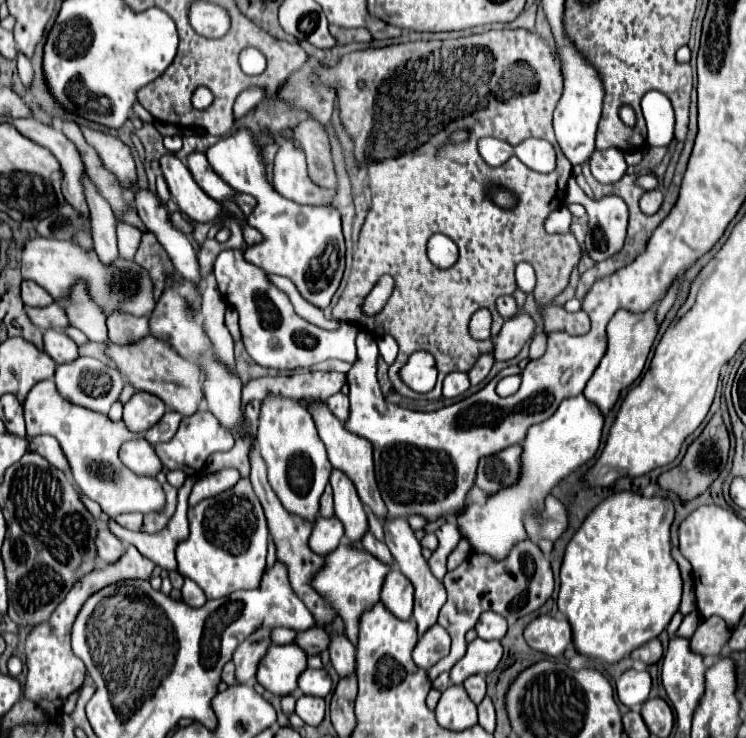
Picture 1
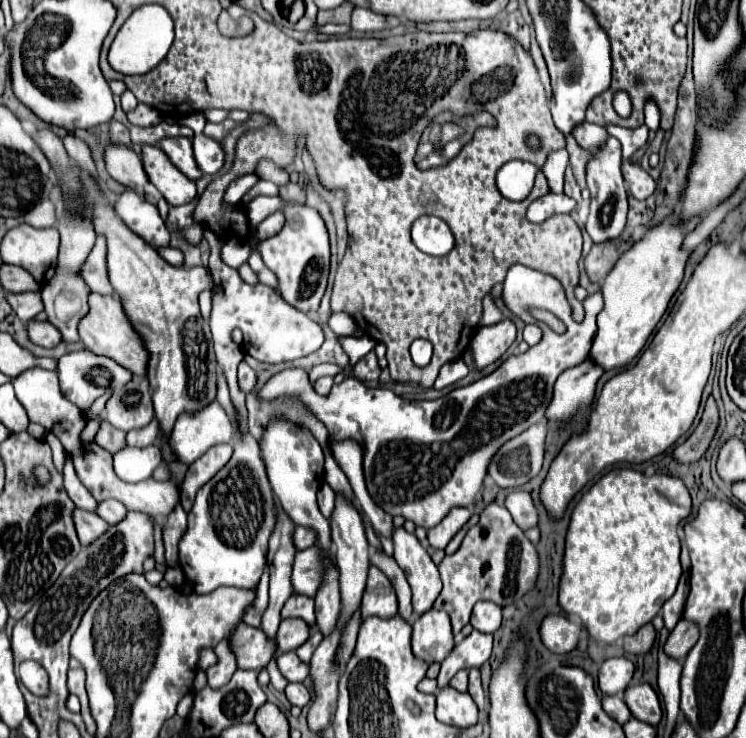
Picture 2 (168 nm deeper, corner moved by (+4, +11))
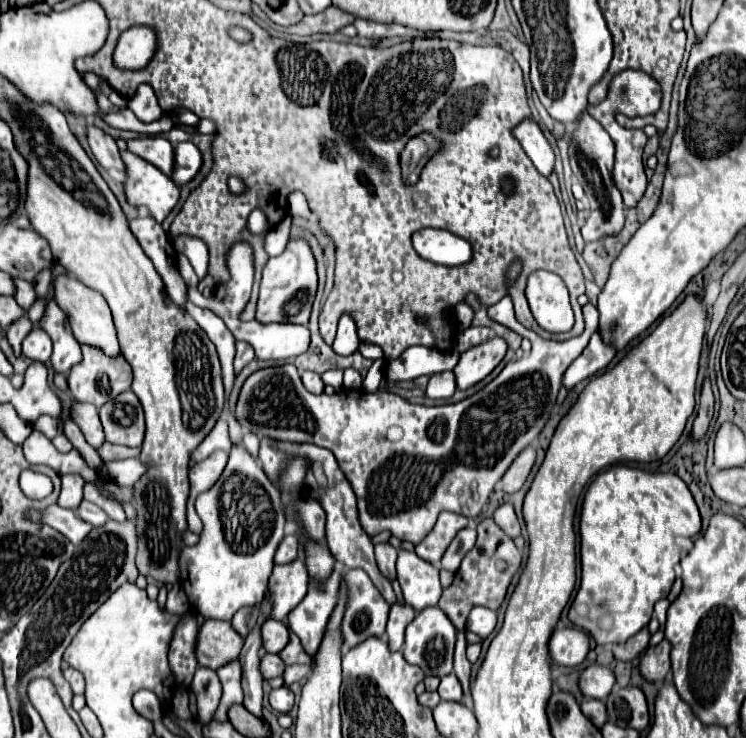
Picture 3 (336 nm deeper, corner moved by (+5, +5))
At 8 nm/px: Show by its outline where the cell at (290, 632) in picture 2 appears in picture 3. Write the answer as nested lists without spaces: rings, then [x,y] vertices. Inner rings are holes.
[[[269,619],[265,621],[265,627],[261,631],[263,631],[263,647],[267,649],[267,653],[281,653],[289,643],[289,627],[285,621]]]

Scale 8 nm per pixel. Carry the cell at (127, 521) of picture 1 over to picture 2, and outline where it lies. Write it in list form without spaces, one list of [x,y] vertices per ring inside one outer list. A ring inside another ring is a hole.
[[[106,499],[106,501],[100,501],[98,503],[98,509],[96,513],[108,523],[108,525],[116,525],[118,521],[122,521],[122,517],[128,513],[126,507],[114,499]]]

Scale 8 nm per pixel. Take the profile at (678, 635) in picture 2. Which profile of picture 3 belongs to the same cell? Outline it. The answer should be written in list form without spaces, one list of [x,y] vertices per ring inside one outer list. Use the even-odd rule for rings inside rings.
[[[663,639],[661,645],[649,647],[641,659],[639,669],[647,681],[653,683],[665,681],[665,675],[671,671],[671,643]]]

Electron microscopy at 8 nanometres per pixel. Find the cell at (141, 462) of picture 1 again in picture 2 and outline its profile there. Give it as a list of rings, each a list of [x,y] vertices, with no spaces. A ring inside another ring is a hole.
[[[102,421],[100,429],[98,429],[96,437],[94,437],[94,443],[102,445],[102,449],[106,449],[110,453],[116,453],[118,449],[124,447],[124,435],[126,435],[124,431],[118,431],[108,421]]]

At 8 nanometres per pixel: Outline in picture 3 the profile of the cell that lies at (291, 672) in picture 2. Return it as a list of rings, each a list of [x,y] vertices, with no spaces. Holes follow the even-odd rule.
[[[265,655],[261,661],[261,671],[263,671],[265,679],[281,677],[285,673],[285,663],[279,655]]]

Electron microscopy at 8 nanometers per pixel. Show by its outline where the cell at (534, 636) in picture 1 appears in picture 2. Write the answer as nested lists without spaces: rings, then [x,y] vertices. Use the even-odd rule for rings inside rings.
[[[548,615],[542,621],[540,637],[542,637],[542,643],[552,653],[570,653],[578,645],[580,631],[582,631],[580,623],[572,621],[570,617],[564,617],[564,615]]]

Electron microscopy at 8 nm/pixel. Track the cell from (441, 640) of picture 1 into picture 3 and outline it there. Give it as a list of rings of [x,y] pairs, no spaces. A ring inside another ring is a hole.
[[[427,607],[425,611],[417,613],[415,619],[407,625],[405,631],[405,643],[403,643],[403,655],[409,663],[419,665],[425,675],[437,675],[445,677],[453,669],[453,649],[455,649],[455,637],[457,631],[449,617],[439,607]]]

